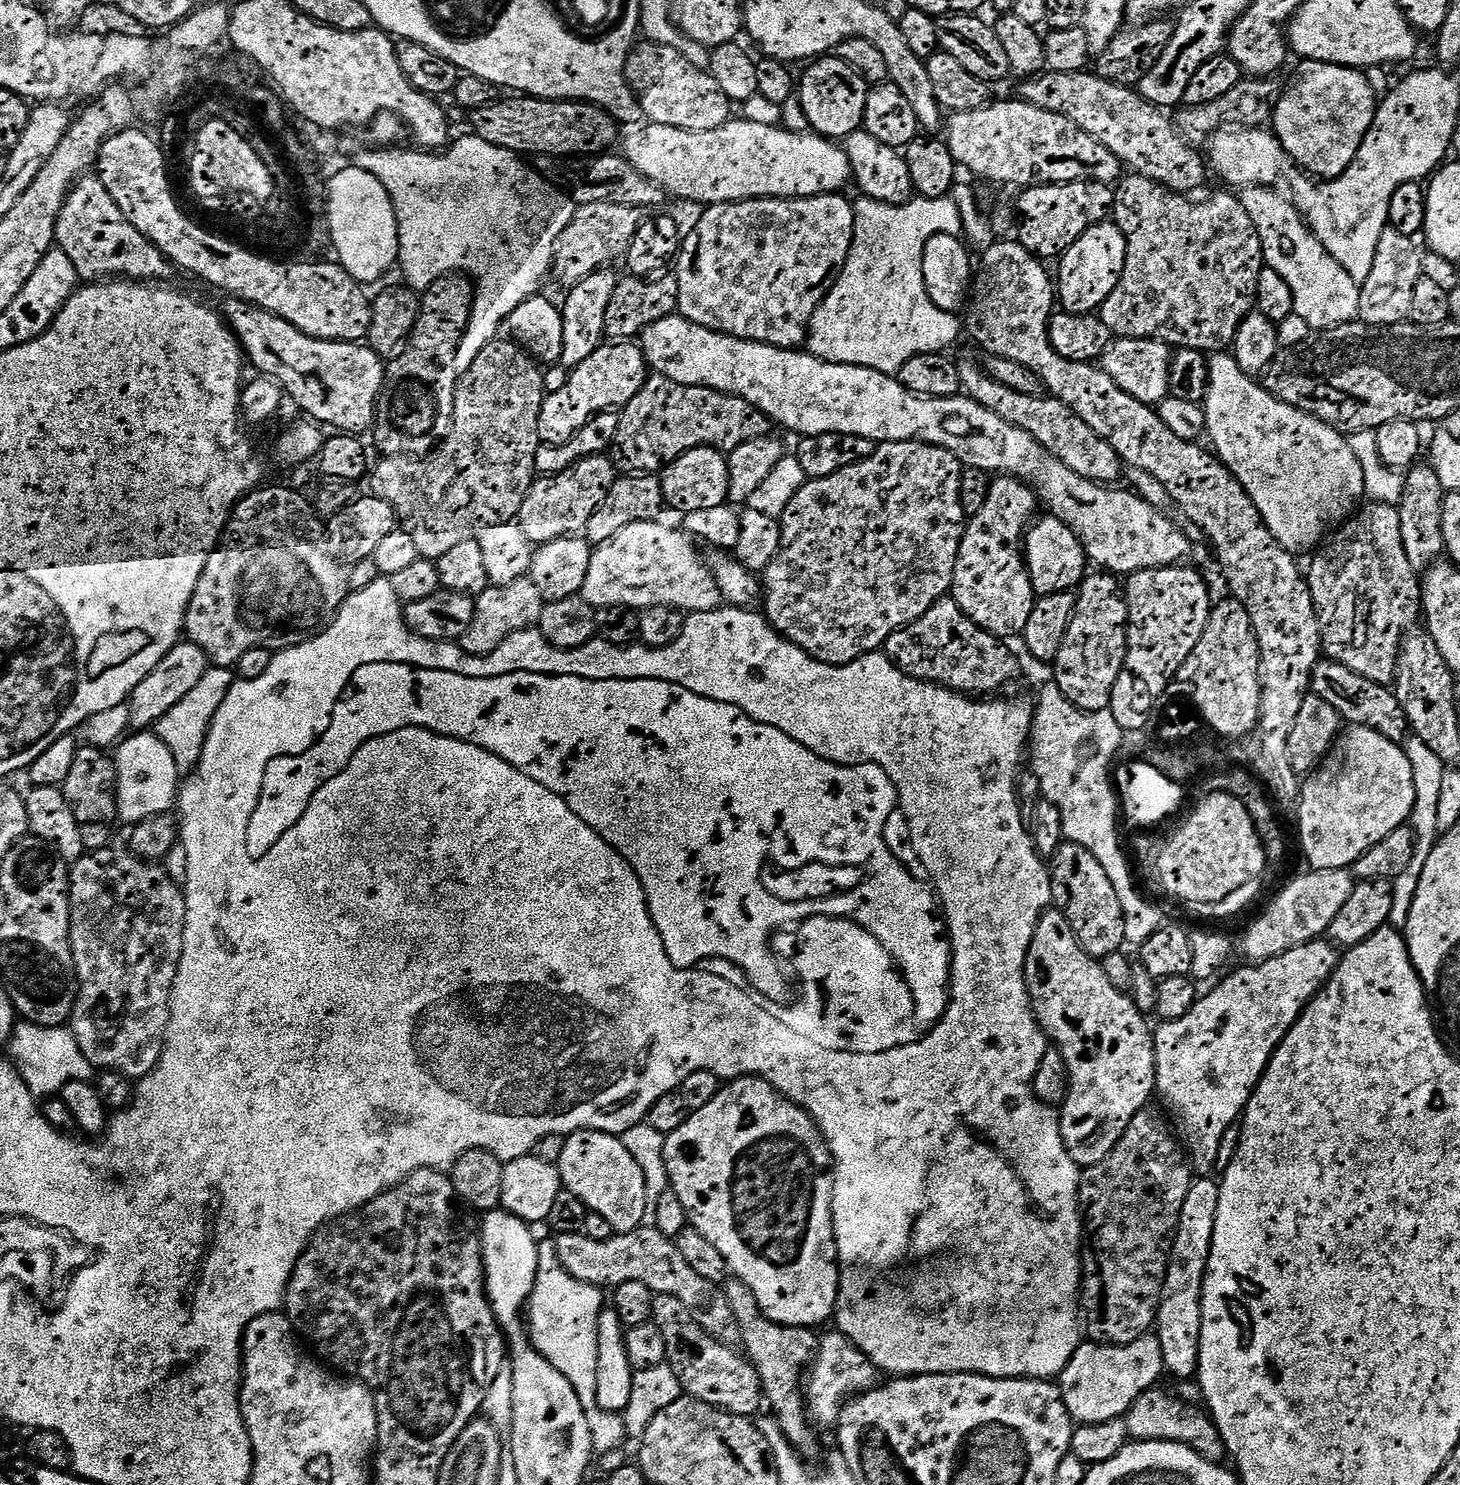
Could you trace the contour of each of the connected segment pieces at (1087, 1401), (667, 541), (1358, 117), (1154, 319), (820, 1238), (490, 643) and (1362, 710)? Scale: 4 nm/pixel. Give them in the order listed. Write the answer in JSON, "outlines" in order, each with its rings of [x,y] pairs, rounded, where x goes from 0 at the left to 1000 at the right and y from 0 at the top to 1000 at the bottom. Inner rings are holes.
{"outlines":[[[[791,898],[782,900],[780,902],[773,905],[751,905],[740,904],[737,911],[730,917],[725,927],[725,934],[727,939],[727,944],[733,952],[735,960],[759,958],[773,953],[774,947],[783,937],[788,937],[792,934],[795,927],[798,926],[796,917],[796,906]]],[[[449,350],[434,352],[429,354],[429,357],[423,357],[421,362],[406,368],[404,384],[401,386],[399,399],[401,406],[405,407],[408,410],[415,408],[429,408],[436,411],[460,409],[469,413],[486,412],[494,409],[495,403],[492,393],[483,380],[483,375],[480,372],[477,372],[475,368],[477,366],[468,358],[462,358],[462,356],[452,352]]],[[[902,40],[890,41],[888,46],[888,52],[885,57],[879,60],[873,76],[873,90],[877,94],[877,98],[881,104],[889,111],[895,118],[903,120],[909,123],[915,119],[918,119],[923,114],[925,109],[930,104],[930,98],[936,93],[936,90],[940,84],[940,80],[942,78],[944,72],[944,64],[940,60],[940,57],[936,54],[935,49],[931,46],[923,46],[918,43],[909,43]]],[[[773,117],[766,122],[766,129],[763,141],[763,149],[768,155],[771,160],[771,179],[768,182],[768,187],[766,193],[763,193],[763,198],[758,201],[758,203],[752,208],[752,212],[758,220],[760,220],[762,227],[771,229],[795,229],[796,231],[805,234],[817,234],[825,238],[836,238],[843,235],[845,228],[848,225],[848,220],[861,207],[860,194],[862,192],[862,185],[866,180],[864,163],[862,160],[862,155],[859,149],[856,149],[856,144],[851,139],[849,131],[841,129],[833,129],[825,137],[818,137],[813,131],[804,129],[799,125],[795,125],[788,120],[779,117]]],[[[508,725],[505,727],[497,729],[496,733],[488,741],[485,741],[475,752],[471,752],[463,760],[459,762],[455,766],[455,779],[458,789],[459,802],[464,804],[464,809],[471,818],[471,824],[477,827],[482,834],[492,842],[497,850],[499,856],[503,861],[511,863],[519,877],[521,884],[534,892],[538,893],[549,893],[558,895],[559,892],[564,892],[571,888],[573,883],[573,875],[575,868],[575,851],[573,846],[573,835],[570,825],[570,805],[571,804],[571,782],[567,770],[560,761],[560,758],[544,742],[541,742],[527,729],[521,727],[520,725]]],[[[363,389],[349,392],[349,395],[336,395],[325,405],[324,418],[314,432],[315,437],[323,442],[335,442],[347,432],[347,430],[349,430],[349,427],[366,424],[374,406]]],[[[907,443],[899,452],[897,466],[914,475],[918,486],[924,488],[938,490],[947,494],[947,497],[952,497],[952,500],[958,502],[962,500],[962,498],[965,498],[966,491],[963,478],[960,478],[960,473],[958,473],[955,465],[950,461],[938,459],[938,457],[933,457],[933,454],[927,454],[927,451]]]]}

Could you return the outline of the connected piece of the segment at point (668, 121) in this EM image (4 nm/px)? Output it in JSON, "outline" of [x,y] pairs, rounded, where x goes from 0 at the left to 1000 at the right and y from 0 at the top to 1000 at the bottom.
{"outline":[[[436,29],[430,36],[427,53],[446,83],[480,89],[492,88],[492,85],[502,77],[502,71],[497,63],[495,63],[492,55],[489,55],[488,49],[478,44],[473,44],[473,42],[470,42],[470,39],[467,39],[467,36],[459,31]]]}

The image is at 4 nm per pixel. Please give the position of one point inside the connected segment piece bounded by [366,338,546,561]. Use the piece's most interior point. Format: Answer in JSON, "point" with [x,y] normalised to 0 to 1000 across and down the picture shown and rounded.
{"point":[337,298]}

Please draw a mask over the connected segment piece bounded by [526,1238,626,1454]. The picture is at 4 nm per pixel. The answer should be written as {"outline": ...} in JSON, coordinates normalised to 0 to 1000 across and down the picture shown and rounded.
{"outline":[[[380,834],[369,836],[367,863],[360,881],[362,902],[364,903],[367,911],[374,917],[377,917],[377,920],[379,920],[379,923],[382,923],[382,925],[385,925],[385,928],[388,928],[388,931],[390,931],[390,933],[393,933],[393,939],[396,939],[396,944],[399,944],[401,958],[404,960],[405,976],[408,979],[422,978],[429,972],[427,953],[416,951],[412,949],[412,947],[410,947],[410,933],[408,933],[410,931],[410,888],[411,883],[415,879],[414,873],[414,871],[412,868],[408,867],[406,865],[396,863],[396,861],[391,859],[385,853],[385,850],[382,850]]]}

